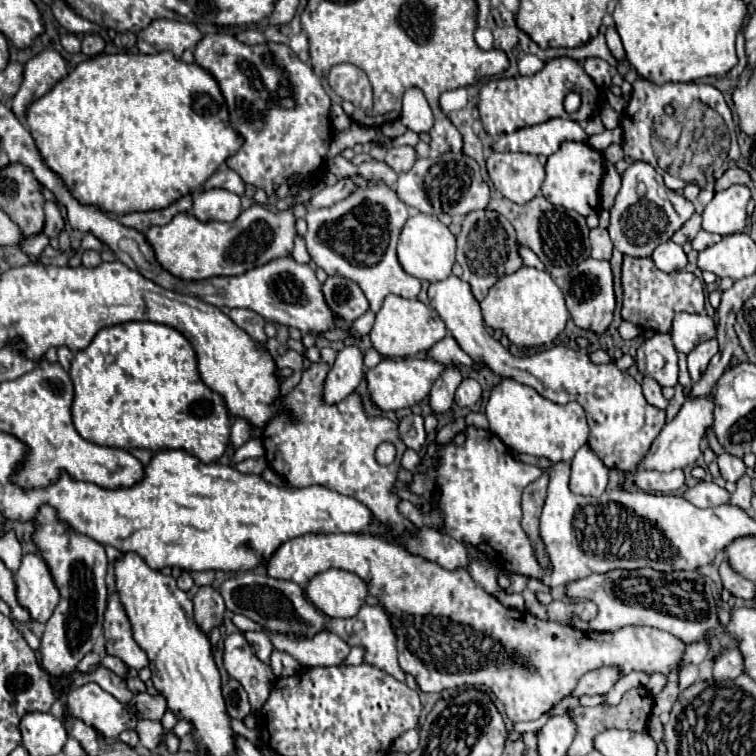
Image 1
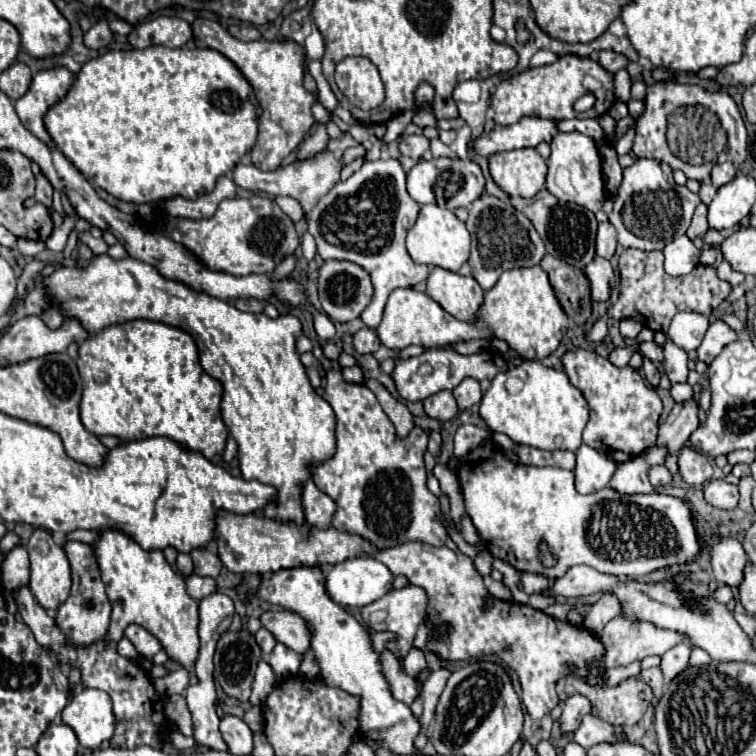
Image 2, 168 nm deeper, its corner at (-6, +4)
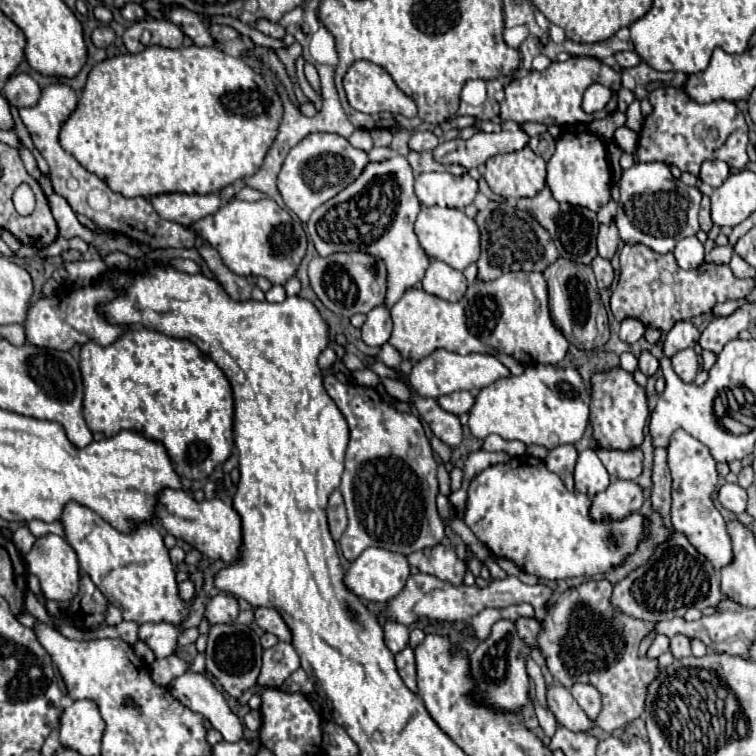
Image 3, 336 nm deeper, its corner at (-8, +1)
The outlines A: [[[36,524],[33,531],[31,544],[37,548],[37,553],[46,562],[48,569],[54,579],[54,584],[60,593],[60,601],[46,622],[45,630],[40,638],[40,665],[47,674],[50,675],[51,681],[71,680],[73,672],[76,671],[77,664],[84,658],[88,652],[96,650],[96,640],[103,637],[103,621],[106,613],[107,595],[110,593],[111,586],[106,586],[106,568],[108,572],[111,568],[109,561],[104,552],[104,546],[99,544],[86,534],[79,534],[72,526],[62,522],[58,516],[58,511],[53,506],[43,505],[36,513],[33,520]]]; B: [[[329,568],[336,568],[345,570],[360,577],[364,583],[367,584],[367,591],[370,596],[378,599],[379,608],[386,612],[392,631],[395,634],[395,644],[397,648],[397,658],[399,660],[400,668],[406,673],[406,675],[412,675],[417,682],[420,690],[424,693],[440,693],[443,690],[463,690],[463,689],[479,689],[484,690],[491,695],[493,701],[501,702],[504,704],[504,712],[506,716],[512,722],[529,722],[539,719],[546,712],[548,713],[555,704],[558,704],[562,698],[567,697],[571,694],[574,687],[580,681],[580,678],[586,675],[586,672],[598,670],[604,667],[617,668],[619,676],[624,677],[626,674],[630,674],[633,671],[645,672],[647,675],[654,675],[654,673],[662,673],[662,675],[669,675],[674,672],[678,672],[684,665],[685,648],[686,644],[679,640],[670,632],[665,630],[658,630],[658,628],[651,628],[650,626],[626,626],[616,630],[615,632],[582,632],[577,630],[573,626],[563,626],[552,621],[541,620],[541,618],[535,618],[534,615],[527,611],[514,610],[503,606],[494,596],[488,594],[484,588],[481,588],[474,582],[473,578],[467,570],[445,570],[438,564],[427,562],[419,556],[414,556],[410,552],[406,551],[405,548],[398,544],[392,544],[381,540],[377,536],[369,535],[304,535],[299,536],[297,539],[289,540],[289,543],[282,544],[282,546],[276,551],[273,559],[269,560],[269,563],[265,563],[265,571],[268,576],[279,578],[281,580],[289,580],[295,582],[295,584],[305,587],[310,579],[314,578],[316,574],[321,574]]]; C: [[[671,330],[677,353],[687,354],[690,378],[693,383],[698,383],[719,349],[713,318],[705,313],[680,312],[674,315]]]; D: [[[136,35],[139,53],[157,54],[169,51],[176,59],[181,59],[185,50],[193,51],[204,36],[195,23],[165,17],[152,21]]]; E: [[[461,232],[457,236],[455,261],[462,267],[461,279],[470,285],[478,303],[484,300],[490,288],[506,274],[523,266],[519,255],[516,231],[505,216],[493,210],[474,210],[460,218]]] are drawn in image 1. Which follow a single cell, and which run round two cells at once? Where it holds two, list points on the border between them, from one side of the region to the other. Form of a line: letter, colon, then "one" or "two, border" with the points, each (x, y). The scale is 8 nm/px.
A: one
B: one
C: two, border (714, 339), (701, 341), (687, 354)
D: one
E: one

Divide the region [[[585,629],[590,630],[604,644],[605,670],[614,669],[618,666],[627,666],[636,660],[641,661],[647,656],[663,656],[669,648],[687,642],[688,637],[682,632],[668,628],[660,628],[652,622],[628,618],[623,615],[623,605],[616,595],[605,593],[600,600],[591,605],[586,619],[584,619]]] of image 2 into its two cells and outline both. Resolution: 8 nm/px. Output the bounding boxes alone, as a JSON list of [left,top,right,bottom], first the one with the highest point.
[[584,593,623,635],[596,615,688,670]]

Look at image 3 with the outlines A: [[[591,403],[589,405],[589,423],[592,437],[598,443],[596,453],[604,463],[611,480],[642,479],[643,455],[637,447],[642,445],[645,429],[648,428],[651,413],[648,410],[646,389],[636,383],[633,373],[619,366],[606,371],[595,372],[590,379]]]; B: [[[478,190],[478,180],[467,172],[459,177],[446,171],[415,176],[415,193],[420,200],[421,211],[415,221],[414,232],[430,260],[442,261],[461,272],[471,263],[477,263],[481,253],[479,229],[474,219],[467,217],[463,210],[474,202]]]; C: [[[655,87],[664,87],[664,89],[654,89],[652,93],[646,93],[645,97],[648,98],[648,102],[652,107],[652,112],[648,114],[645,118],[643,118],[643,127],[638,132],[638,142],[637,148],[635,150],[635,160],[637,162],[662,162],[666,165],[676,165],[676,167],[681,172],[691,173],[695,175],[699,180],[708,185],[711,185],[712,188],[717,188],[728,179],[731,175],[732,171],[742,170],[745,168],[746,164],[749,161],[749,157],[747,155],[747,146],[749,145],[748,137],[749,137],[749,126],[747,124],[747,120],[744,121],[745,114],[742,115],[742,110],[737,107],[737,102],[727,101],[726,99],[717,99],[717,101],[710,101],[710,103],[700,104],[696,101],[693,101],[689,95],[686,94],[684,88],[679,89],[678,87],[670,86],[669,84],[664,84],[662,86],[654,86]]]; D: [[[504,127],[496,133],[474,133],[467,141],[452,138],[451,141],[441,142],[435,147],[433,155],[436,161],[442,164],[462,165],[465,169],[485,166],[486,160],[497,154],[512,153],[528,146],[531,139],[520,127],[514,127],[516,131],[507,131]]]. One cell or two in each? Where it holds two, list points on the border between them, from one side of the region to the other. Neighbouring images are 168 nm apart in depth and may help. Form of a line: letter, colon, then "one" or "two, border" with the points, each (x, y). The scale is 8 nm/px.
A: two, border (598, 448), (621, 450), (636, 448)
B: two, border (421, 206), (438, 204), (462, 210)
C: two, border (732, 170), (723, 160), (710, 159), (701, 165), (699, 177)
D: one

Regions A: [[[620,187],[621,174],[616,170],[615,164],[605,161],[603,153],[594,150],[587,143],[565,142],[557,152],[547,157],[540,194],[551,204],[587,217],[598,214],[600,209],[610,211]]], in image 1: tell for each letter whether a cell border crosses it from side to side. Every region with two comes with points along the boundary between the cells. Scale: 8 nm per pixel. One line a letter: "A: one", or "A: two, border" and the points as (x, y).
A: two, border (606, 162), (598, 189), (600, 208)

